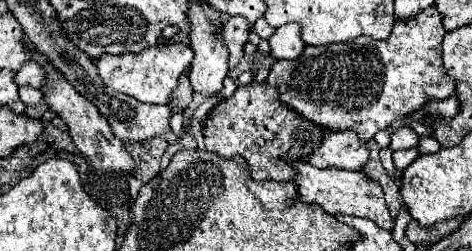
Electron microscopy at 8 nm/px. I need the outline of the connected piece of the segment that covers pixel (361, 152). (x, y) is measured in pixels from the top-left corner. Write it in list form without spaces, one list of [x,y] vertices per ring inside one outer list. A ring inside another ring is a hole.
[[[350,129],[346,131],[326,131],[322,143],[308,155],[312,167],[342,167],[350,171],[360,171],[368,161],[368,149]]]

